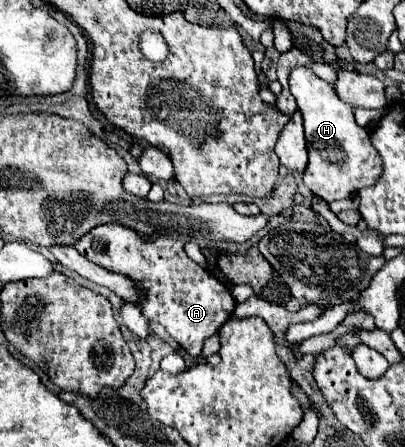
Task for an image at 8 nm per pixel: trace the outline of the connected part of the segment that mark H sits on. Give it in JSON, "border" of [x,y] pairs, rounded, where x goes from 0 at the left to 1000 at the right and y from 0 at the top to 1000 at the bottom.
{"border":[[[751,148],[721,157],[716,201],[751,264],[760,371],[746,403],[756,421],[775,438],[825,452],[879,438],[884,425],[904,416],[923,416],[933,394],[943,394],[943,353],[923,340],[909,291],[879,277],[869,237],[844,228],[810,183],[790,179],[765,152]]]}

